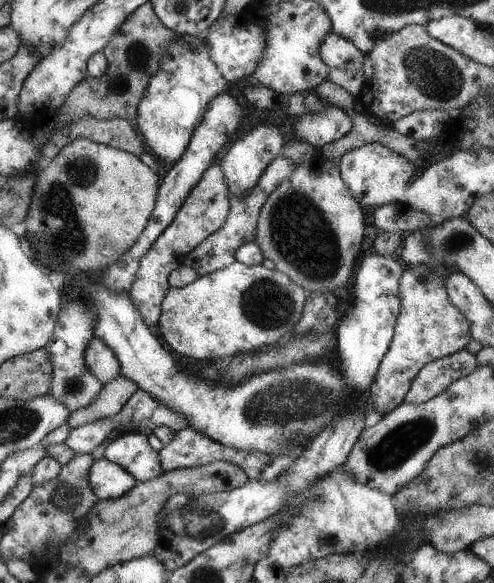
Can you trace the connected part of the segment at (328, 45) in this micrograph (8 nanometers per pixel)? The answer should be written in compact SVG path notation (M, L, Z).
M331 32L320 45L318 55L331 69L363 72L365 55L349 40Z

